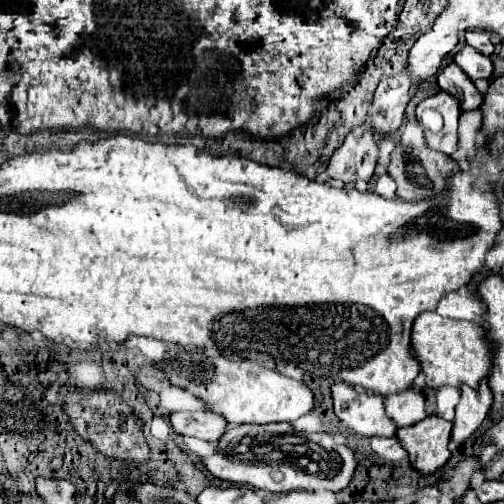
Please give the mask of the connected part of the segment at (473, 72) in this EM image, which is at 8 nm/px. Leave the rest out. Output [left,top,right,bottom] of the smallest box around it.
[453,45,493,79]

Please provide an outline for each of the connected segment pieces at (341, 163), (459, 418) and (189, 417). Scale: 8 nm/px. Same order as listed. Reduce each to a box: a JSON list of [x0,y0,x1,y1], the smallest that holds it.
[[325,127,379,187],[451,377,493,443],[169,411,225,441]]

